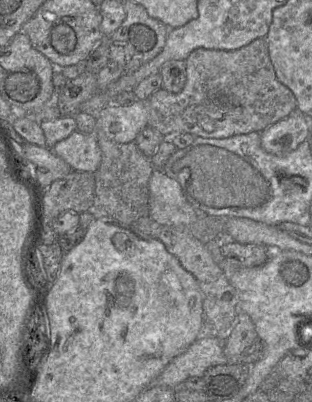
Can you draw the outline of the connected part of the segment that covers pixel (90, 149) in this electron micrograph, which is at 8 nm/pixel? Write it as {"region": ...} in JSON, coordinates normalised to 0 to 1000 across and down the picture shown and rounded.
{"region":[[[250,323],[183,353],[167,376],[240,425],[304,430],[324,403],[324,373],[304,333]]]}

